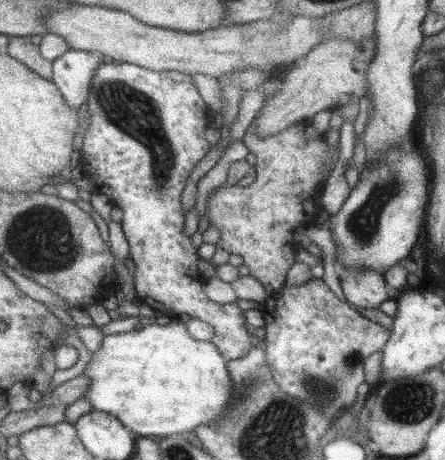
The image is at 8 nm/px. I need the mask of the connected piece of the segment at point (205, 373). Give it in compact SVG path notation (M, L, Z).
M176 317L167 325L152 323L145 325L141 330L131 330L129 332L119 332L117 334L105 335L102 343L93 349L92 360L84 368L84 374L88 376L88 387L82 398L86 398L91 403L92 409L102 411L115 416L123 426L127 427L136 436L164 438L169 435L186 435L190 431L195 431L199 425L207 424L217 419L225 418L231 396L231 377L227 370L227 359L220 350L211 342L195 340L188 331L186 324Z

